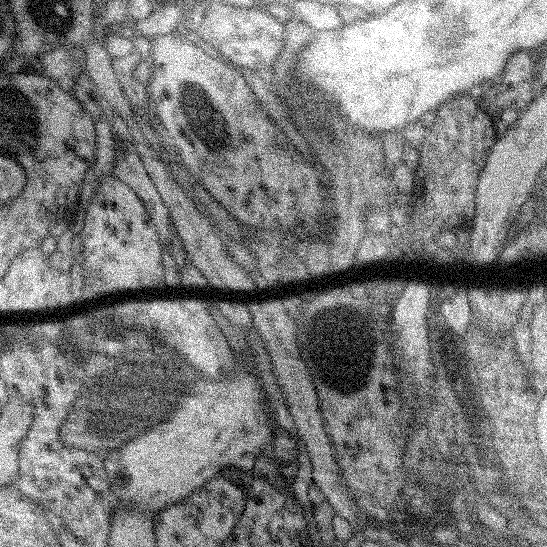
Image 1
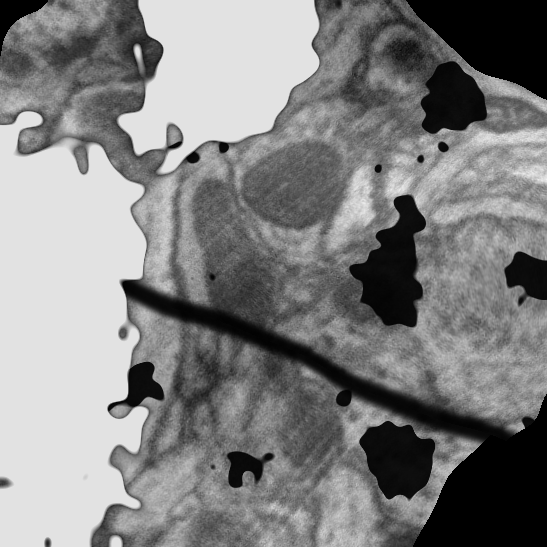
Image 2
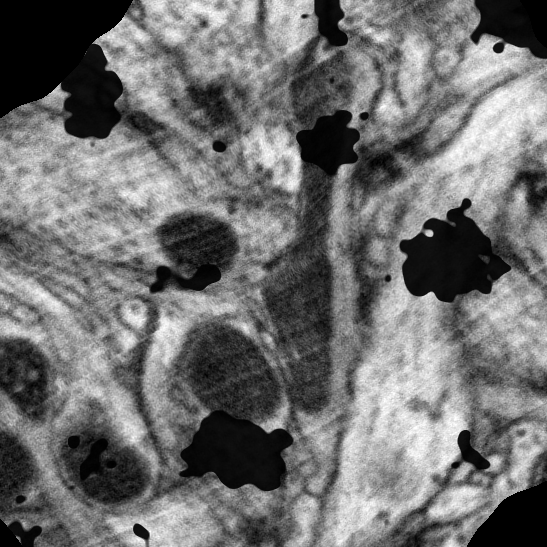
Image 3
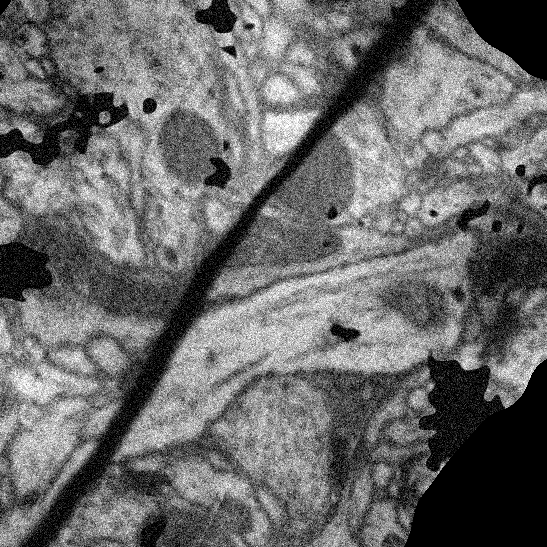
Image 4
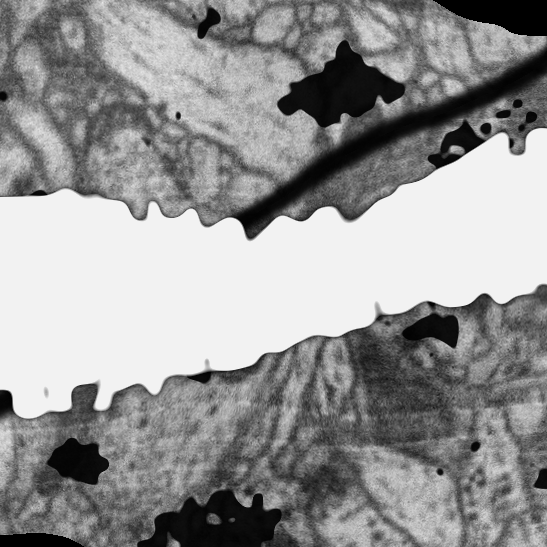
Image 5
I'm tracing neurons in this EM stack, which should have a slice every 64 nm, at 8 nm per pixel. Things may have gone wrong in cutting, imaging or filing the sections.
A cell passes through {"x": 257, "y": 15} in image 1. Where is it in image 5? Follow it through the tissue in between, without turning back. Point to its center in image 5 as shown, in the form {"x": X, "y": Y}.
{"x": 319, "y": 49}

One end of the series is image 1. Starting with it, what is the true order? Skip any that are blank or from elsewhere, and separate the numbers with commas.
1, 5, 3, 4, 2

